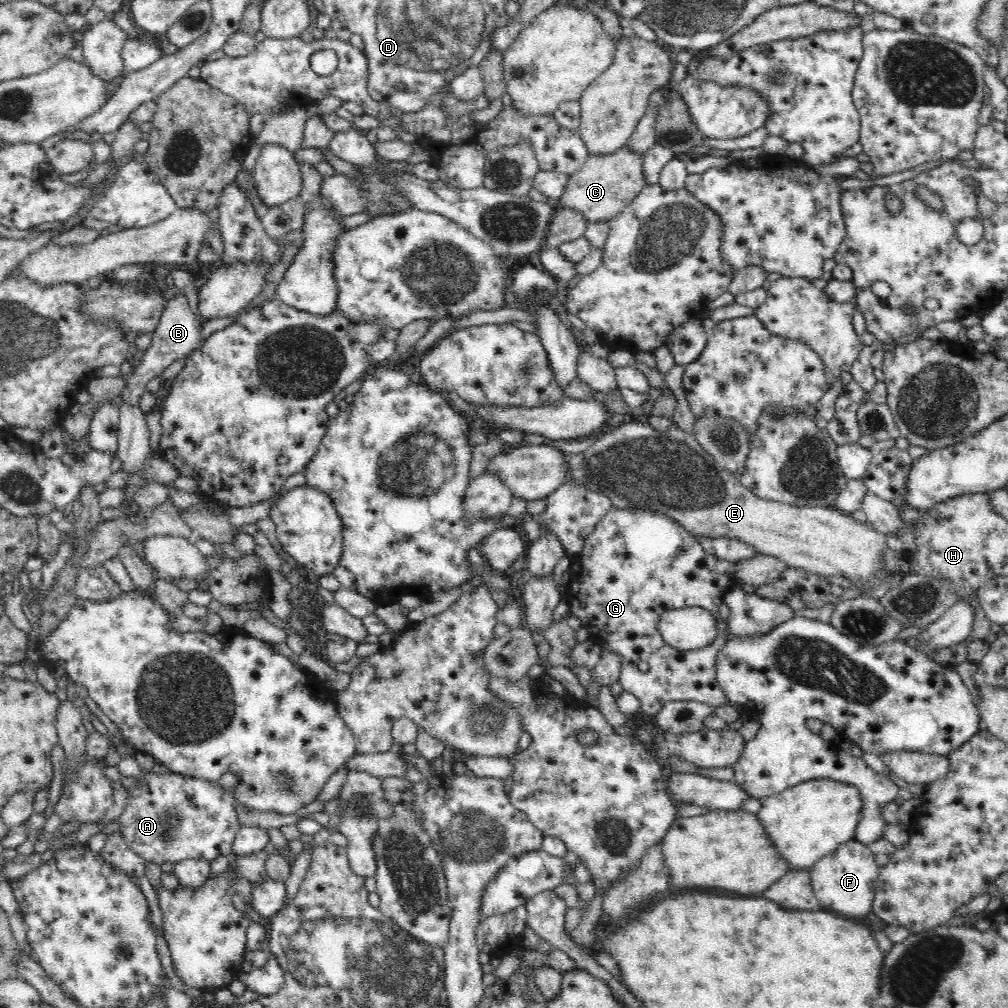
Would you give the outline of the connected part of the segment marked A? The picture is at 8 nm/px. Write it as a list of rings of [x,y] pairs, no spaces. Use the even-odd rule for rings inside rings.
[[[145,771],[140,784],[129,788],[131,801],[119,818],[121,833],[130,848],[145,861],[161,865],[170,861],[176,865],[188,859],[204,859],[212,863],[218,856],[230,858],[232,840],[240,830],[236,799],[232,795],[240,779],[233,772],[226,772],[214,785],[204,779],[168,773],[156,775]]]

